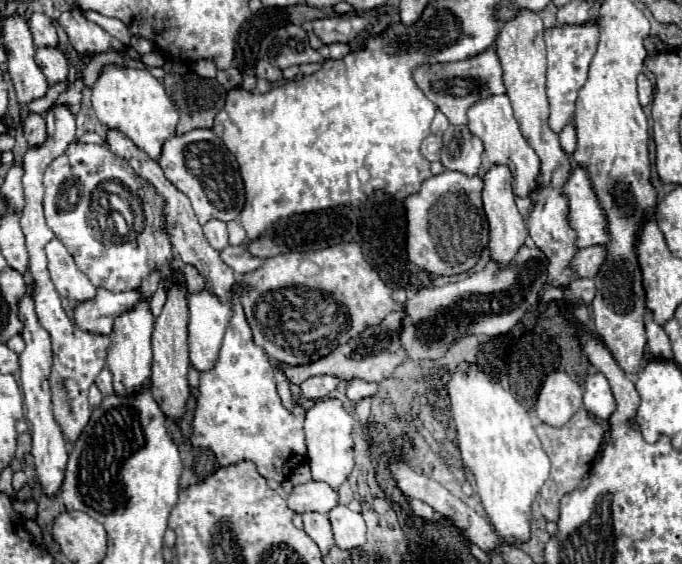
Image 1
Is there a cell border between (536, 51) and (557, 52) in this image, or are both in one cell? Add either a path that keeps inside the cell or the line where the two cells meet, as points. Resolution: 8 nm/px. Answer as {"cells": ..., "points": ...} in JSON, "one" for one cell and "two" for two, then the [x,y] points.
{"cells":"two","points":[[545,29],[543,37],[545,37],[547,56],[546,92],[547,99],[550,105],[550,115],[547,123],[550,127],[550,130],[556,132]]}

